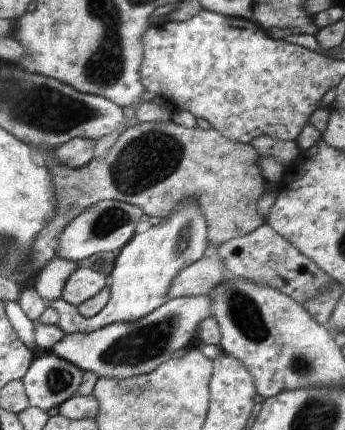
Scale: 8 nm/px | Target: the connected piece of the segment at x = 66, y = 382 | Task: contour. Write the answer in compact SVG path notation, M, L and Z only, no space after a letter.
M52 352L36 354L21 378L32 407L48 412L73 397L82 382L83 370Z

